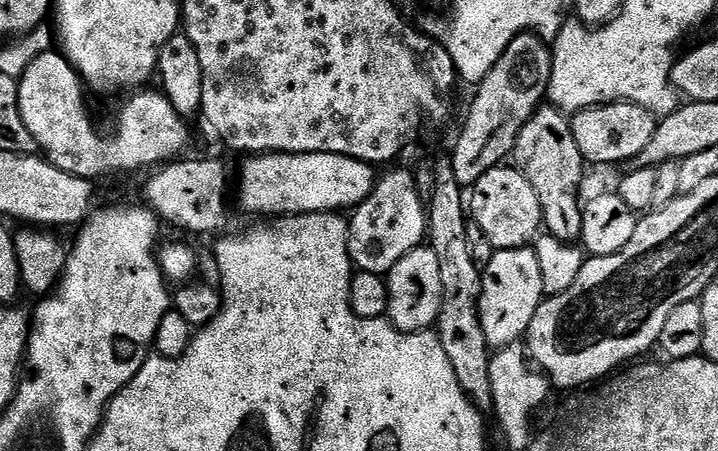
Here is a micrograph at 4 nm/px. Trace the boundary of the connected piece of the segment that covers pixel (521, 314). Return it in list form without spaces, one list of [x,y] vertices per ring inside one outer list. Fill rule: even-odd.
[[[531,247],[493,251],[480,277],[480,321],[489,349],[509,348],[517,343],[527,333],[543,299],[542,269],[538,267],[538,258]]]

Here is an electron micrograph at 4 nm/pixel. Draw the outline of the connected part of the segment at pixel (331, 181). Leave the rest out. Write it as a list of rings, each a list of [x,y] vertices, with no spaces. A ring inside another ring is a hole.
[[[252,154],[240,168],[240,204],[256,216],[309,216],[311,212],[355,210],[372,193],[378,172],[373,165],[342,154]]]

